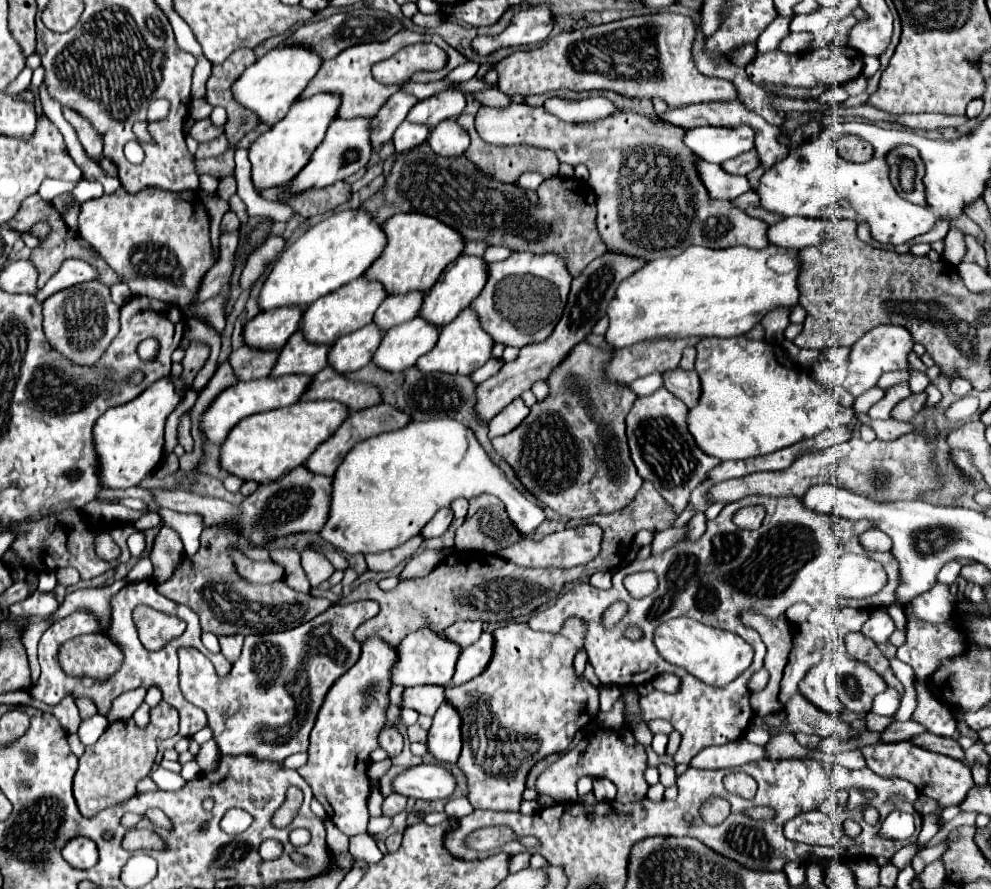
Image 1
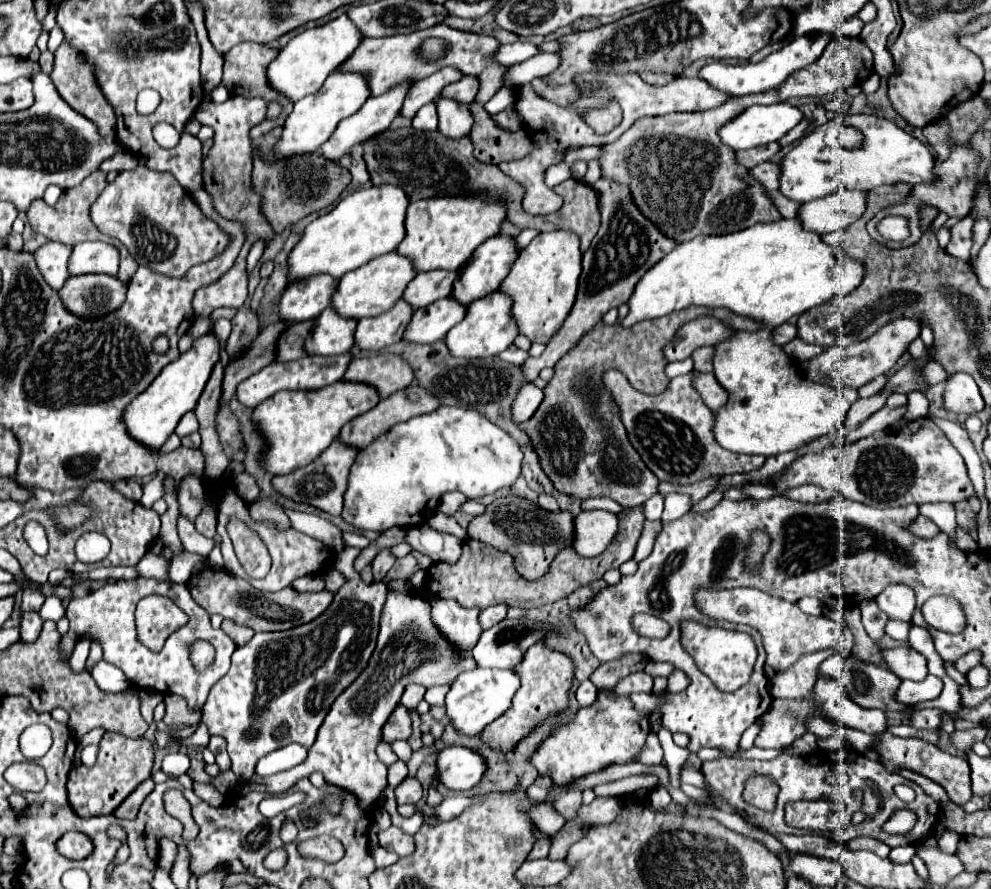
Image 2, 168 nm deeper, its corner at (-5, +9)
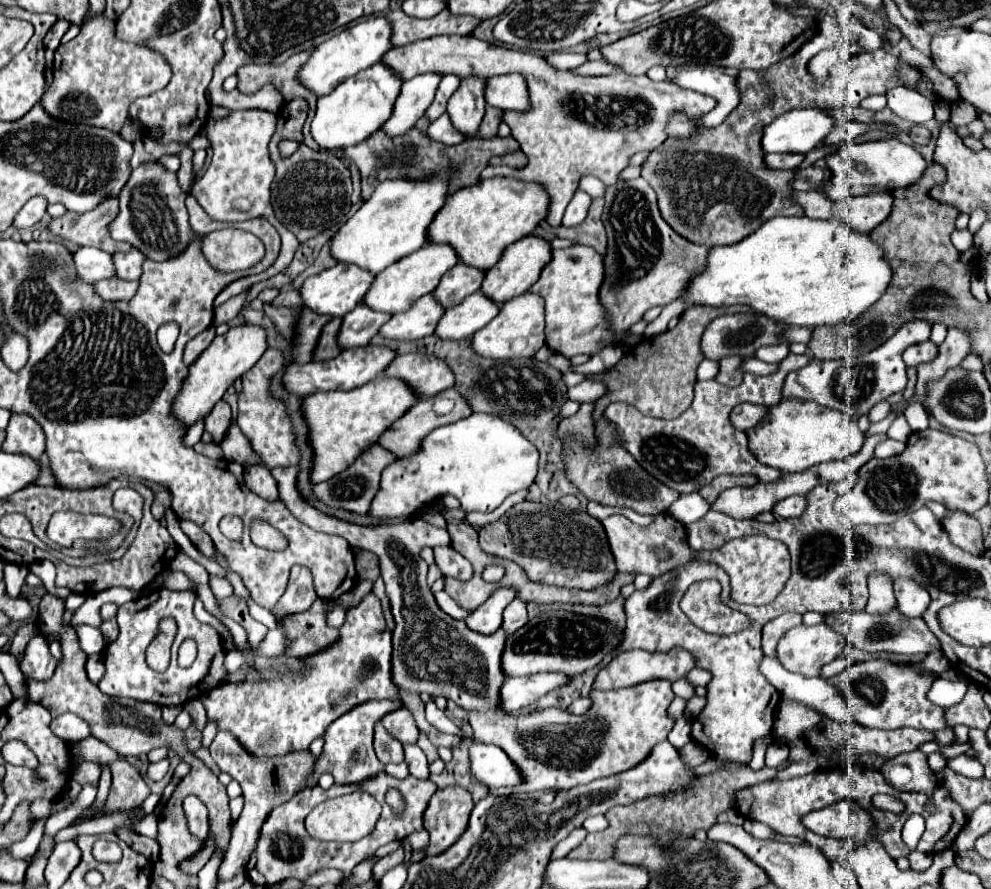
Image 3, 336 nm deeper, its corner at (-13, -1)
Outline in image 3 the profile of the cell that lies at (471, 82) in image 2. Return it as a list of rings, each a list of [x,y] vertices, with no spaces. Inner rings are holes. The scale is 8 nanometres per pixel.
[[[497,75],[487,79],[487,105],[511,111],[527,111],[531,107],[527,83],[523,75]]]

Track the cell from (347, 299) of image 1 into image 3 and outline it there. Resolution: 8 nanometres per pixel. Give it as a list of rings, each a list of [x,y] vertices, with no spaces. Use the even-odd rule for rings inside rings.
[[[427,243],[427,247],[421,247],[419,251],[399,259],[399,263],[393,263],[391,267],[387,267],[387,271],[381,271],[375,277],[375,283],[371,285],[371,289],[367,291],[363,303],[375,307],[377,311],[387,311],[391,315],[409,311],[411,305],[421,295],[431,293],[439,285],[443,273],[449,271],[451,267],[455,267],[457,261],[459,261],[457,253],[451,245],[447,245],[447,243]]]

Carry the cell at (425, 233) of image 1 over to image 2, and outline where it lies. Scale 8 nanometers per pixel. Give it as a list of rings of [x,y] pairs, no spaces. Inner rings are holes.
[[[433,197],[415,201],[407,207],[405,239],[399,243],[397,253],[411,259],[415,273],[433,269],[457,271],[483,241],[499,233],[501,223],[503,209],[499,209],[499,205],[487,205],[487,201],[467,201],[467,197]]]

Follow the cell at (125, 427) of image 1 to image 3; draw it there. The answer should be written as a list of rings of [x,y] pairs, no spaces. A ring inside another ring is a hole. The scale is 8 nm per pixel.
[[[251,323],[231,327],[225,335],[215,337],[211,345],[201,353],[201,357],[189,367],[187,383],[183,383],[183,389],[179,397],[175,399],[175,407],[173,407],[175,415],[187,427],[191,427],[197,419],[211,413],[213,405],[223,397],[229,385],[233,385],[235,379],[245,375],[259,361],[259,357],[267,351],[267,347],[269,345],[267,345],[265,329],[259,325],[251,325]]]

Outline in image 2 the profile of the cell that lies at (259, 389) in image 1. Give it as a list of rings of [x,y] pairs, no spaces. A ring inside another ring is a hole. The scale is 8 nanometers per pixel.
[[[345,353],[343,357],[303,357],[291,363],[271,363],[267,367],[263,367],[261,371],[257,371],[255,375],[251,375],[249,379],[245,379],[243,383],[237,385],[237,399],[243,407],[257,407],[261,401],[273,397],[277,391],[315,391],[319,387],[327,387],[331,383],[337,383],[345,369],[347,369],[347,361],[351,361],[351,353]]]

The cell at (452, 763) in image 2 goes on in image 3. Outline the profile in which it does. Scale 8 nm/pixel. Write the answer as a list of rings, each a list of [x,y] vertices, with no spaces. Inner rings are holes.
[[[475,741],[469,747],[469,761],[471,773],[487,787],[517,787],[525,781],[519,767],[497,745]]]

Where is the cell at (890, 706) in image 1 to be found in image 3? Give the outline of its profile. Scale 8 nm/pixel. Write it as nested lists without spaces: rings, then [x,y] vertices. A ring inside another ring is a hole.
[[[937,679],[933,683],[933,689],[929,693],[929,699],[933,703],[939,703],[939,707],[945,707],[945,709],[947,707],[953,707],[953,705],[957,705],[963,699],[963,695],[967,691],[967,685],[969,683],[965,679],[959,679],[959,681]]]

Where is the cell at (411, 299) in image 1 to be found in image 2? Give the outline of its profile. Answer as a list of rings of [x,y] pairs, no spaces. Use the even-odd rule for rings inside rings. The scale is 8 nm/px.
[[[427,271],[419,273],[405,289],[403,301],[407,301],[413,309],[427,307],[437,299],[449,297],[451,285],[457,279],[455,271]]]

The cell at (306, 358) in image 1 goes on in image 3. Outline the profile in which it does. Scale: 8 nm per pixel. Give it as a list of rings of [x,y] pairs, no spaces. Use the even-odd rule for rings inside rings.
[[[359,303],[353,311],[349,311],[343,317],[343,325],[339,331],[339,343],[343,345],[343,349],[367,345],[371,341],[371,337],[375,337],[379,333],[379,329],[391,317],[393,315],[389,315],[389,313],[375,311],[375,309],[367,307],[365,303]]]

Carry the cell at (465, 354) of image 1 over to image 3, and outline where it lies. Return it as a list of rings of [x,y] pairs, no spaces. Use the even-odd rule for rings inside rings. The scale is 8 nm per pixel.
[[[525,293],[513,297],[501,305],[499,315],[473,335],[473,347],[477,355],[487,355],[491,359],[513,359],[535,355],[545,345],[545,303],[541,295]]]

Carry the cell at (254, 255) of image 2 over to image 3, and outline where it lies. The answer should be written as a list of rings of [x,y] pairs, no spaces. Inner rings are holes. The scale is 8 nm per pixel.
[[[241,293],[241,295],[235,295],[233,299],[229,299],[227,303],[215,307],[215,325],[221,325],[221,323],[227,323],[229,319],[233,319],[239,311],[241,311],[241,303],[245,301],[247,293]]]

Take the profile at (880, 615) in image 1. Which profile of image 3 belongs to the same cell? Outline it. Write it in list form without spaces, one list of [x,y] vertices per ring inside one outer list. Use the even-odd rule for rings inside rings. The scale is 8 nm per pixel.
[[[909,577],[895,579],[895,597],[897,607],[907,617],[921,617],[923,611],[929,607],[929,593],[917,581]]]

